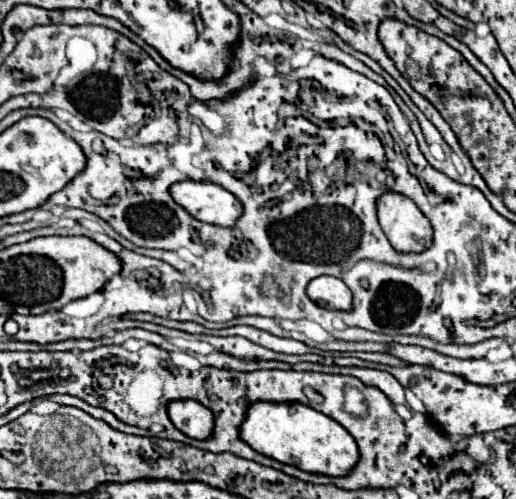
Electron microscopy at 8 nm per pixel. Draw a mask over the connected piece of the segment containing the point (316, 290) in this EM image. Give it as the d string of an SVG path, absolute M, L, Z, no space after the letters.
M319 276L307 284L307 296L325 308L351 310L351 290L335 276Z

